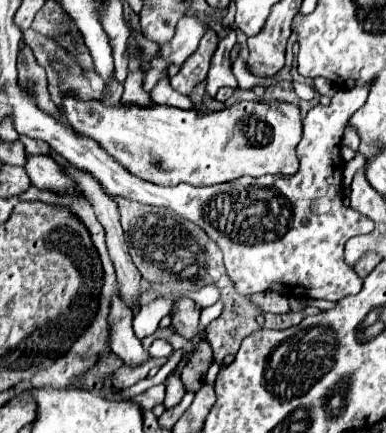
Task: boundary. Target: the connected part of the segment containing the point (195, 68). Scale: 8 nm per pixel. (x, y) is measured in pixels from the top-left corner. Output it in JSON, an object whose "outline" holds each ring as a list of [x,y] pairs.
{"outline":[[[207,29],[207,33],[201,37],[201,43],[197,47],[197,51],[187,59],[187,63],[183,63],[181,71],[171,77],[171,87],[181,93],[181,95],[191,95],[193,87],[201,81],[205,81],[207,71],[209,71],[209,63],[211,57],[217,49],[217,35],[213,29]]]}

